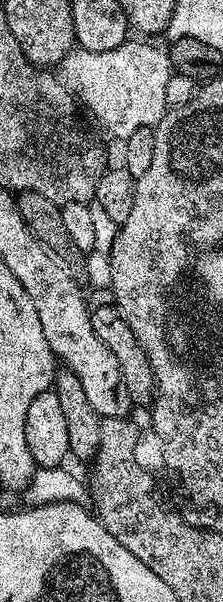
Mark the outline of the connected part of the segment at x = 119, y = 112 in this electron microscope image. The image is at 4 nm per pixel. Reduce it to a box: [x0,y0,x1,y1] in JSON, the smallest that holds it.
[59,41,171,141]

